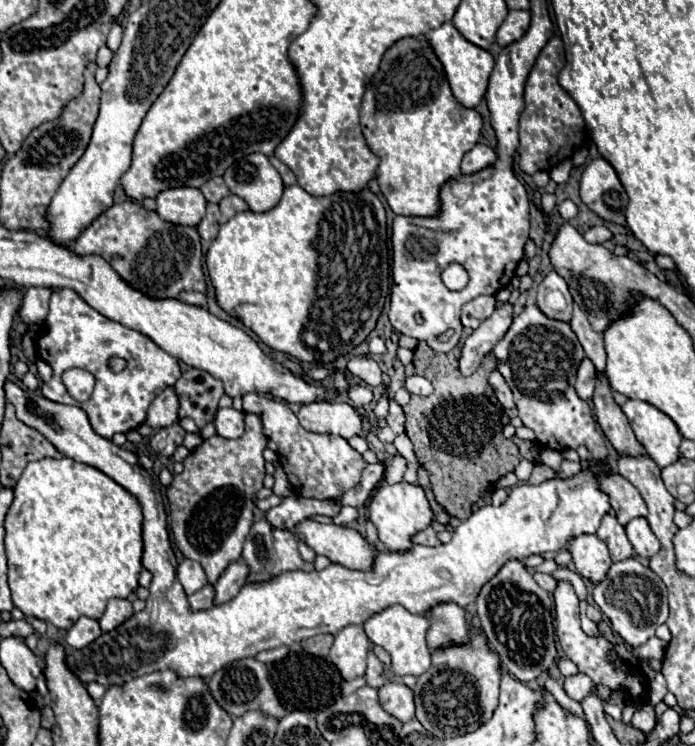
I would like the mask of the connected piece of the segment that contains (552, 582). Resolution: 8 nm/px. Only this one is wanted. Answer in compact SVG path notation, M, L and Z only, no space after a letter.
M535 572L533 578L535 578L535 582L537 582L541 588L545 588L547 592L553 592L553 590L557 588L557 580L555 580L553 576L549 576L549 574L539 574L539 572Z

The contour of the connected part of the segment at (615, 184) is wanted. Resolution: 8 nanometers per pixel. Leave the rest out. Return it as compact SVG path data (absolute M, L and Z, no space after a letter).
M599 156L585 168L581 178L581 200L603 220L619 226L625 224L627 192L615 168L605 158Z

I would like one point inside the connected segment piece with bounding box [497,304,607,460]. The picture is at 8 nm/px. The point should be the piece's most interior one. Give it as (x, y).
(544, 355)

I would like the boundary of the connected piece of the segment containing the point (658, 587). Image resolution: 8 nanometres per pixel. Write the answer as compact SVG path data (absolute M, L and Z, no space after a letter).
M627 558L621 562L613 562L607 576L595 584L593 588L595 604L601 612L611 620L611 628L631 646L639 646L647 642L659 624L663 624L669 616L667 606L667 588L649 566L643 566L637 558Z

